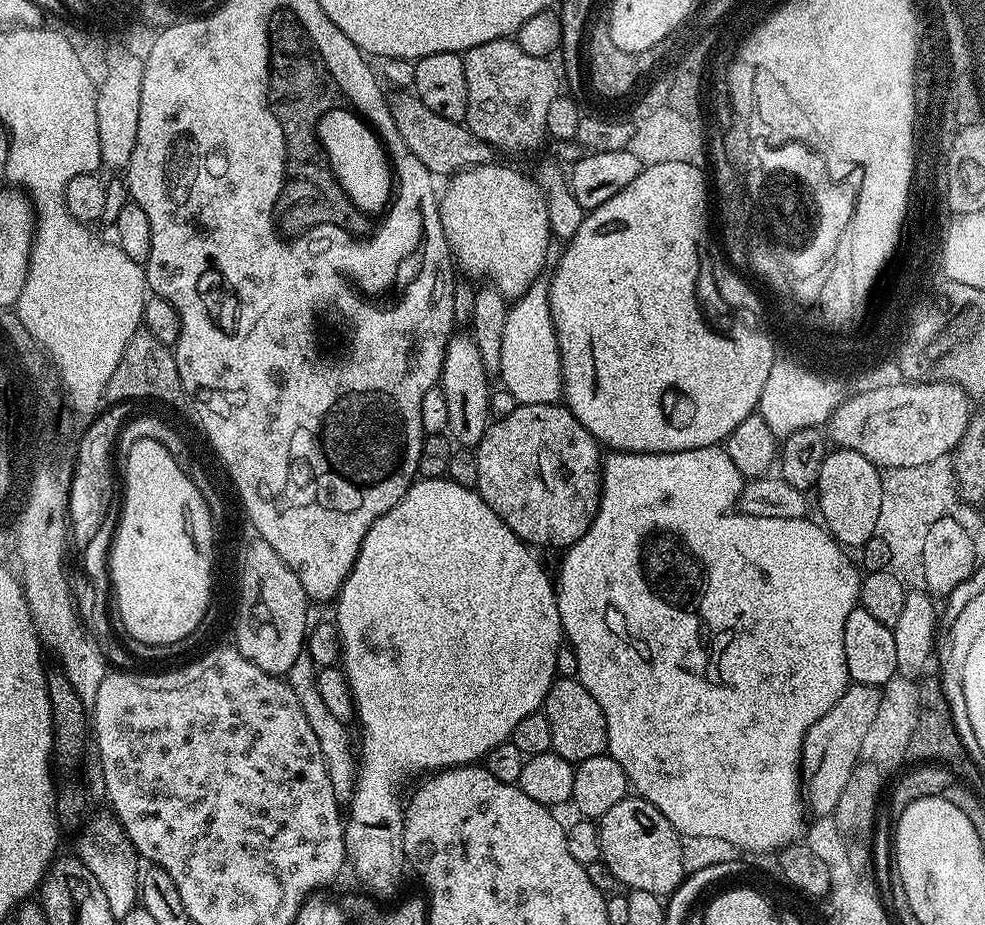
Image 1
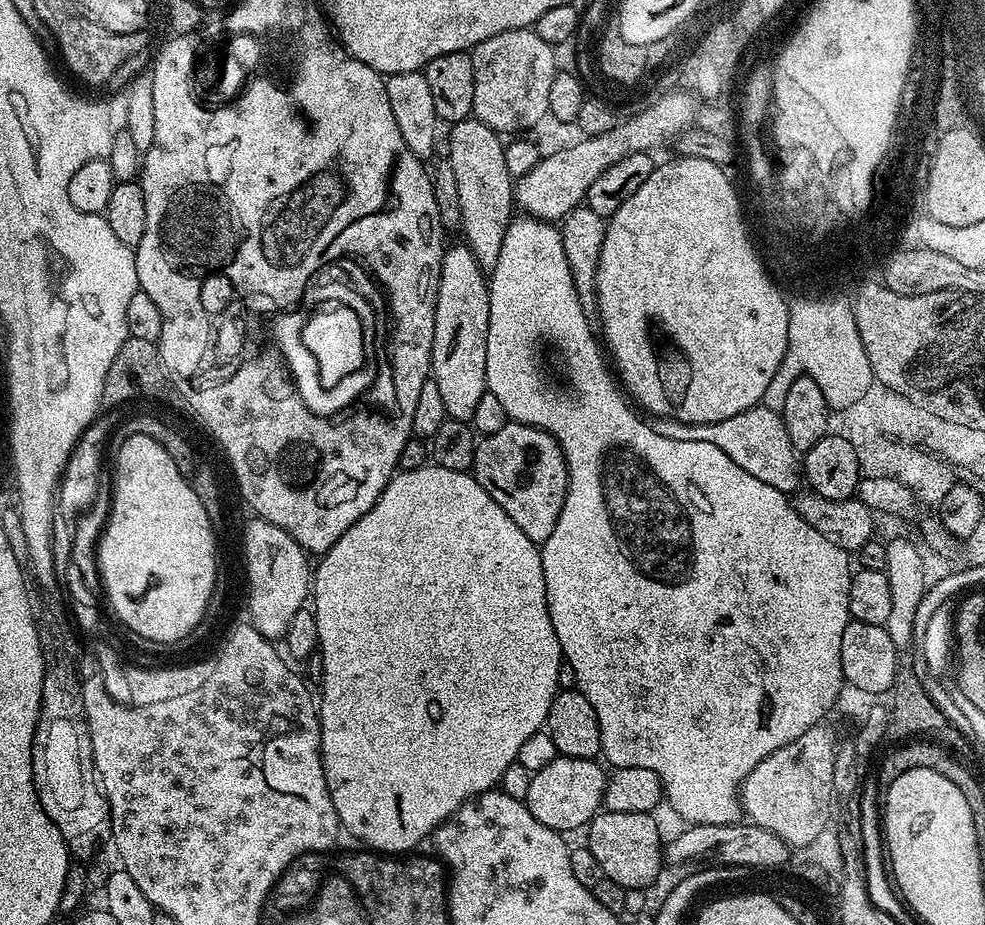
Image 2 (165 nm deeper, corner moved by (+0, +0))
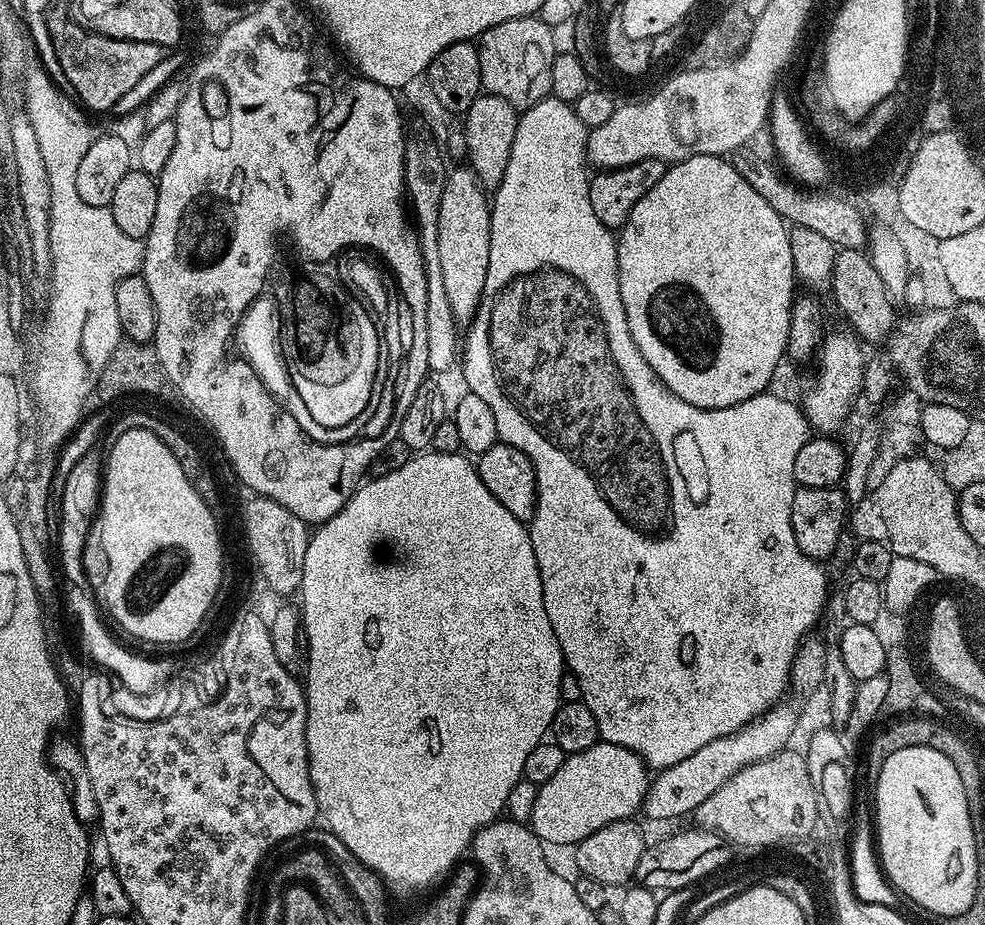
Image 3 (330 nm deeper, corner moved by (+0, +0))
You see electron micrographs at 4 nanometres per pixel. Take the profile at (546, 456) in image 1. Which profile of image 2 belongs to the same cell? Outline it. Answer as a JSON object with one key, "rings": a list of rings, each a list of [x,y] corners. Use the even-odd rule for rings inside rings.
{"rings":[[[509,422],[494,434],[483,437],[477,443],[471,473],[477,482],[518,522],[518,530],[526,534],[537,546],[543,545],[546,538],[554,534],[554,526],[558,526],[558,518],[562,514],[562,506],[568,497],[568,457],[560,448],[560,442],[551,434],[532,424],[518,424]]]}

